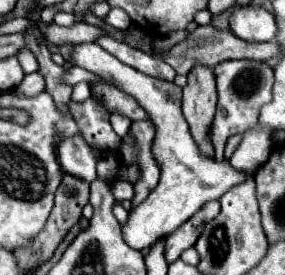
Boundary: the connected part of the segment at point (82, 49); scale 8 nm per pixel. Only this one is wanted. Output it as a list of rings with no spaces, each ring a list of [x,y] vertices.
[[[76,45],[72,47],[74,55],[72,61],[78,67],[84,67],[112,83],[116,83],[122,91],[138,99],[138,103],[148,111],[150,121],[156,125],[156,139],[154,139],[154,155],[160,165],[160,183],[158,187],[148,195],[146,201],[142,201],[136,209],[130,211],[128,221],[122,225],[124,241],[136,249],[148,249],[156,241],[166,239],[172,235],[182,223],[186,223],[206,201],[220,199],[224,191],[244,183],[252,177],[252,173],[244,173],[234,169],[228,161],[212,161],[202,157],[198,151],[190,131],[188,123],[182,115],[182,89],[174,83],[164,83],[162,79],[152,79],[144,73],[138,73],[136,69],[120,63],[114,55],[104,51],[100,45]]]

